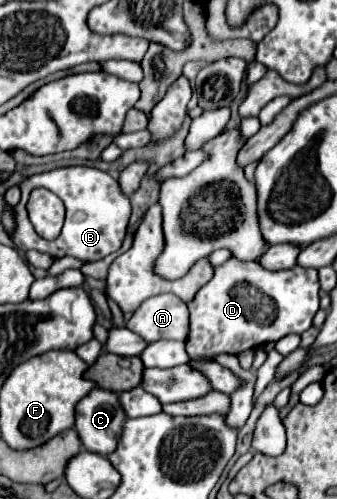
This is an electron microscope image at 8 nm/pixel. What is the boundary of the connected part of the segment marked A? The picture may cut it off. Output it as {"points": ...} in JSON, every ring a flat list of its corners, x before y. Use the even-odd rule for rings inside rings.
{"points":[[161,294,145,300,125,324,145,342,155,340,187,340,189,312,187,304,171,294]]}

